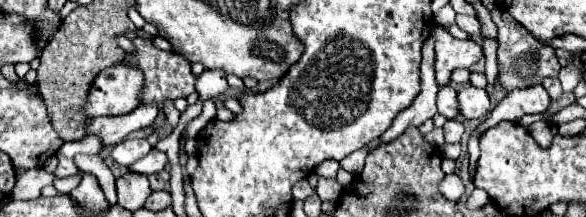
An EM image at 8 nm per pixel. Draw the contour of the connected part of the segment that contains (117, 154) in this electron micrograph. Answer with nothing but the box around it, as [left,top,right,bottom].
[112,138,152,166]

